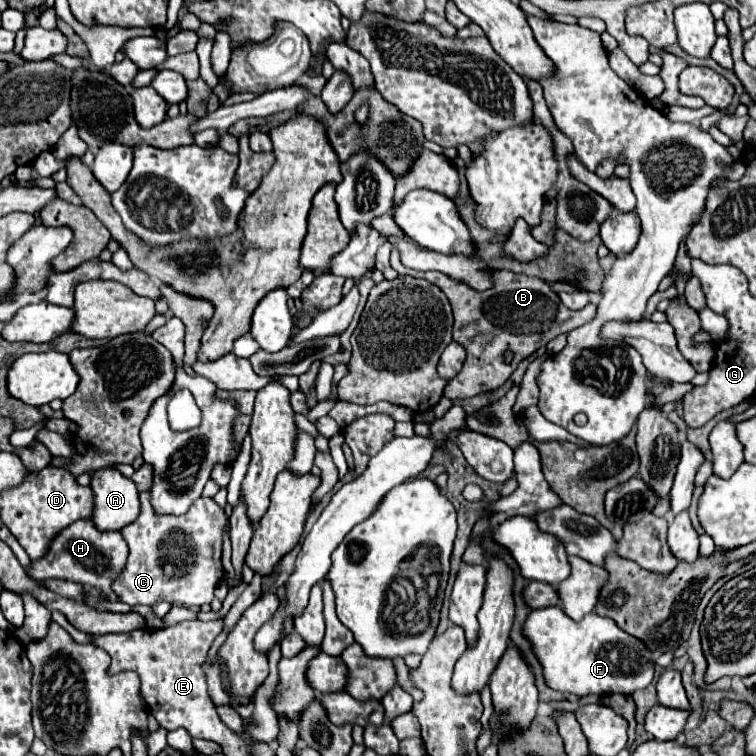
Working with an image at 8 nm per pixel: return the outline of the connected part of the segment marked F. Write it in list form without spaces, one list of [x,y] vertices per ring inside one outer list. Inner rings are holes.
[[[558,605],[534,609],[524,623],[524,631],[544,667],[548,687],[556,691],[574,695],[632,695],[638,689],[646,689],[654,679],[654,659],[646,643],[626,635],[612,619],[596,613],[574,621]]]

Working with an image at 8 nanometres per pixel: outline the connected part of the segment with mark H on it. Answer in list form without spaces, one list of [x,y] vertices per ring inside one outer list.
[[[92,519],[74,521],[52,541],[48,555],[32,563],[28,575],[32,579],[46,579],[44,575],[70,575],[70,581],[88,585],[96,589],[102,597],[118,599],[114,595],[112,585],[114,585],[114,579],[122,575],[120,571],[126,565],[126,555],[128,555],[128,547],[120,531],[98,531]]]

